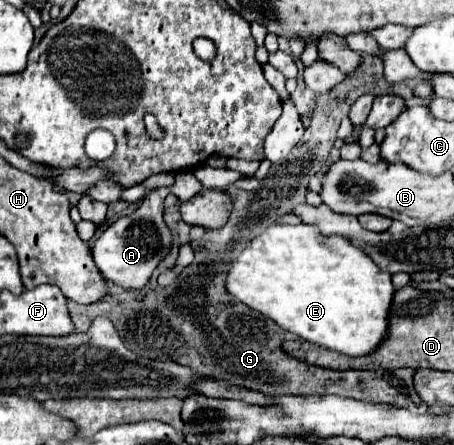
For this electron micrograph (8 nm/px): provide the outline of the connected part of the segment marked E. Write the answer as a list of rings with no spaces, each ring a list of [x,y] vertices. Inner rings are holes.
[[[273,224],[247,242],[229,266],[225,288],[235,300],[271,318],[283,330],[347,356],[369,354],[383,340],[383,334],[387,334],[387,310],[395,292],[391,274],[383,274],[363,250],[351,246],[345,238],[323,236],[309,224]]]

